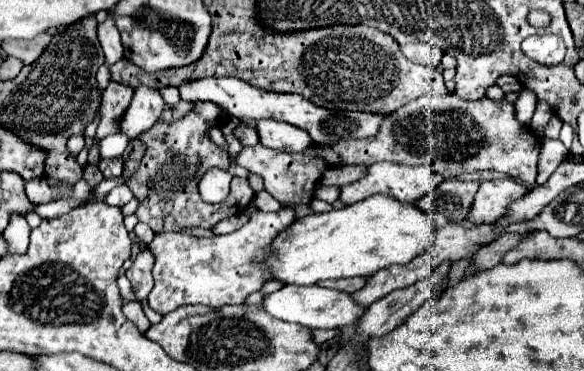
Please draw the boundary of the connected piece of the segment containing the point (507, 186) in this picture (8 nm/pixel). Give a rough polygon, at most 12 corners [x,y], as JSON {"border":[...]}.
{"border":[[514,179],[482,181],[472,223],[494,223],[530,187]]}

